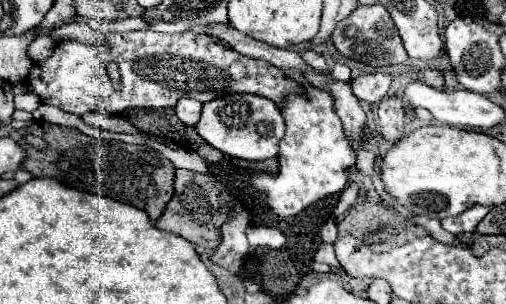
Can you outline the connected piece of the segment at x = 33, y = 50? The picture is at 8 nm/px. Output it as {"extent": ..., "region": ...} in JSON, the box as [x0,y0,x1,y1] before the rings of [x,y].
{"extent":[28,36,56,62],"region":[[[40,36],[38,40],[34,40],[34,42],[28,46],[28,56],[30,56],[30,60],[34,60],[34,62],[42,62],[42,60],[46,60],[46,58],[52,54],[54,46],[56,46],[56,42],[54,42],[50,36]]]}

